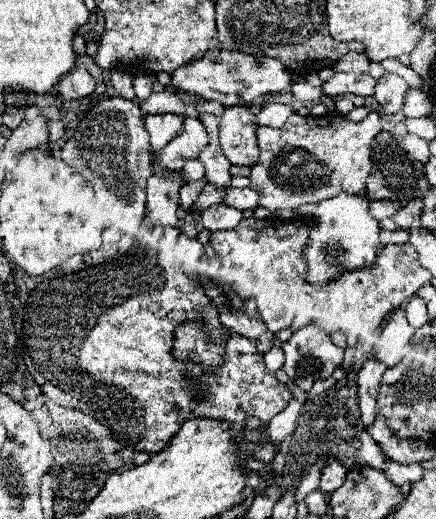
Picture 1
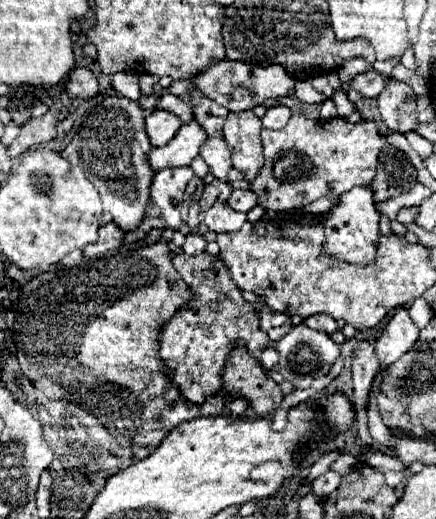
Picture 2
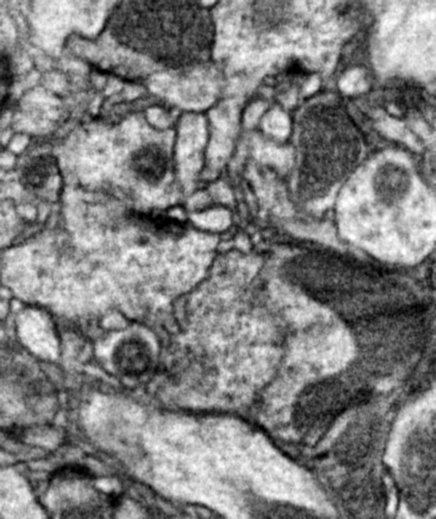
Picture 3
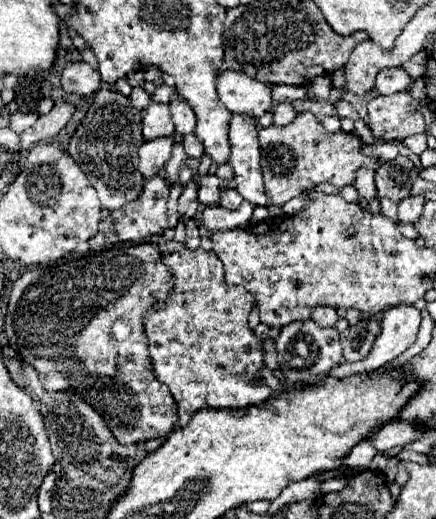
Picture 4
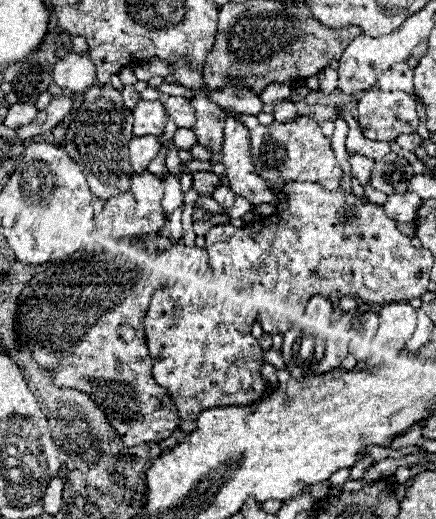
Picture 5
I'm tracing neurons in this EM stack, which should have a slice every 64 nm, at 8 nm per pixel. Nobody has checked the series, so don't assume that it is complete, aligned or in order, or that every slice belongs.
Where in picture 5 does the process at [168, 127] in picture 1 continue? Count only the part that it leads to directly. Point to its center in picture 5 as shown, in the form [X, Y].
[149, 117]

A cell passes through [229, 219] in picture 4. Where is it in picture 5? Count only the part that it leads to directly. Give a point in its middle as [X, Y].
[241, 206]

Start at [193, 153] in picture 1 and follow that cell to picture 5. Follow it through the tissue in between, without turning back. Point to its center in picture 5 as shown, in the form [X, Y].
[143, 149]

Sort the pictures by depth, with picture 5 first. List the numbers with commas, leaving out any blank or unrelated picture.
5, 4, 3, 2, 1

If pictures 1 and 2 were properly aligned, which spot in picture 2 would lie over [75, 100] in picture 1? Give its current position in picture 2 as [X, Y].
[79, 102]

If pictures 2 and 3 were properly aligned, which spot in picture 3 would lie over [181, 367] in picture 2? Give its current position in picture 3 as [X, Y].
[254, 367]

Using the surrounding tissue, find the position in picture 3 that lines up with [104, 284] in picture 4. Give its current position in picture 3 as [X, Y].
[331, 284]

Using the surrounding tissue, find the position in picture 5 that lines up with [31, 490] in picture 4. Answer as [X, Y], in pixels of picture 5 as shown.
[37, 493]

